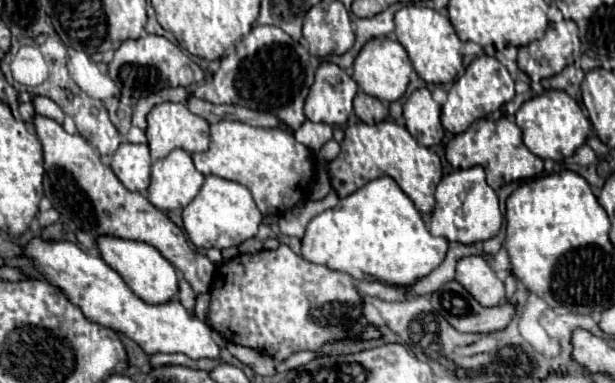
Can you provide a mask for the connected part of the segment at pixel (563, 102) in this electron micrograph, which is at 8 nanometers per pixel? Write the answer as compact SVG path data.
M550 89L542 95L528 99L518 109L516 123L522 129L524 145L540 159L552 159L552 161L560 161L564 157L574 155L574 151L586 143L586 137L592 131L592 125L588 117L582 113L580 105L566 91L558 89Z

